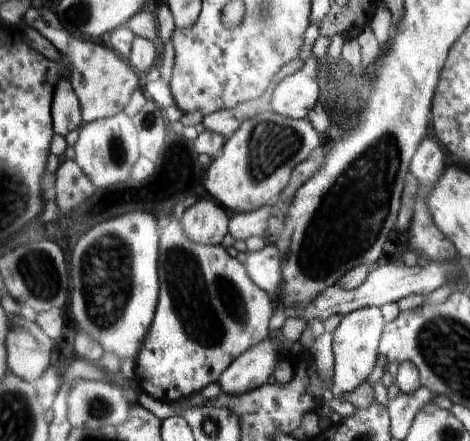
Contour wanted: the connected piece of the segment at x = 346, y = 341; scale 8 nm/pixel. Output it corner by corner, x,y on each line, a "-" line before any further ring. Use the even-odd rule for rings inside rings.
364,307
360,311
354,311
342,319
338,329
334,331
334,373
336,373
336,387
332,389
334,397
342,397
350,391
354,391
360,383
364,383
370,373
374,371
380,355
380,345
384,339
384,329
386,329
386,319
382,317
380,307

